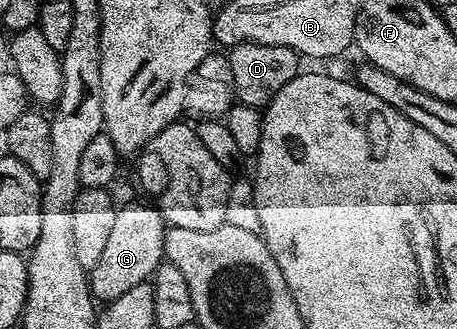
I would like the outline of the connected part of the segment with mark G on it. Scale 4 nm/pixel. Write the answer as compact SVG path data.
M122 204L118 208L99 263L95 263L95 267L88 270L89 289L98 302L108 303L119 299L119 295L131 291L131 287L149 281L163 263L167 222L156 205L145 204Z

